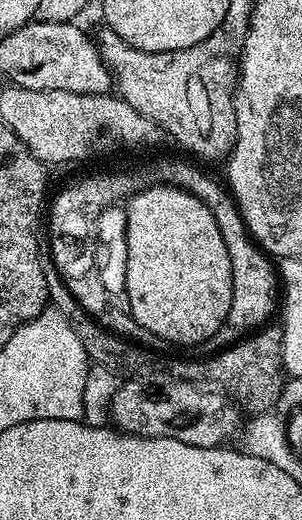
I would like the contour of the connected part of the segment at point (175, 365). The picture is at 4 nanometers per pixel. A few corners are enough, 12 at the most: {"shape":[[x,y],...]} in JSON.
{"shape":[[45,262],[51,306],[121,380],[195,380],[241,412],[281,402],[283,333],[265,326],[195,367],[97,323]]}

